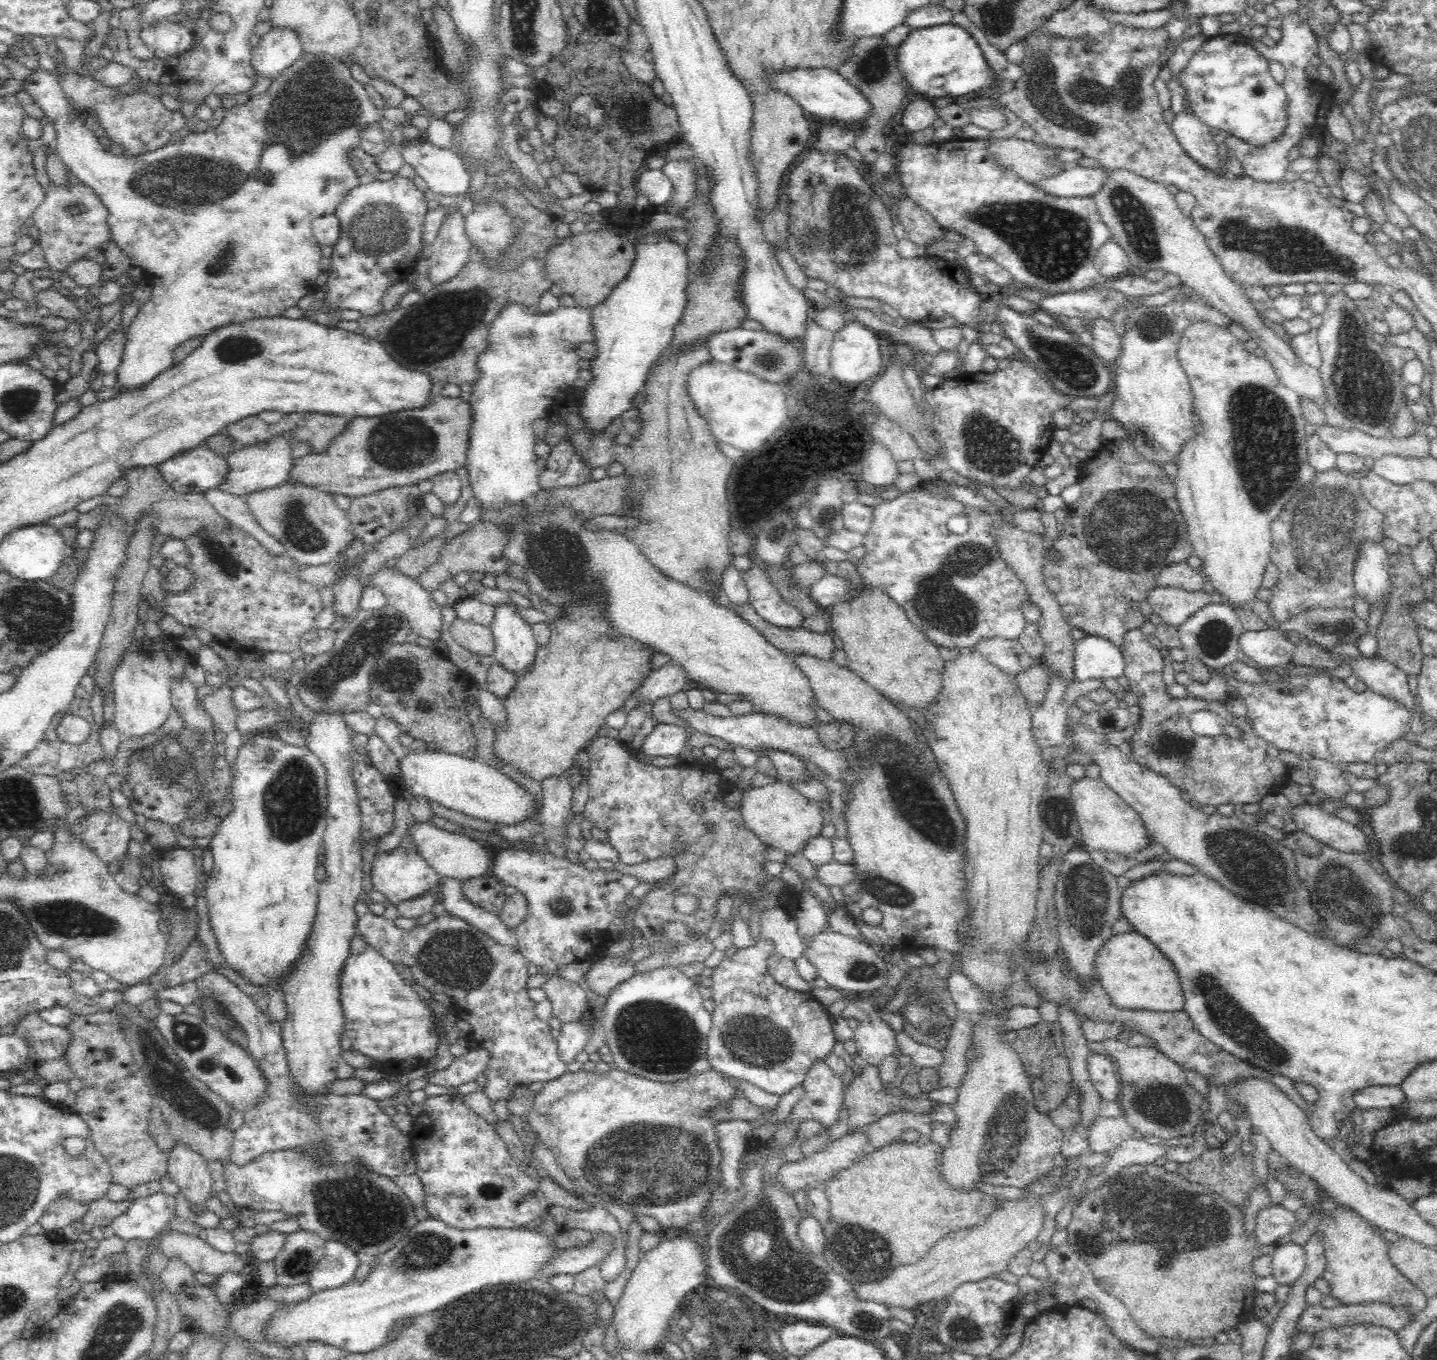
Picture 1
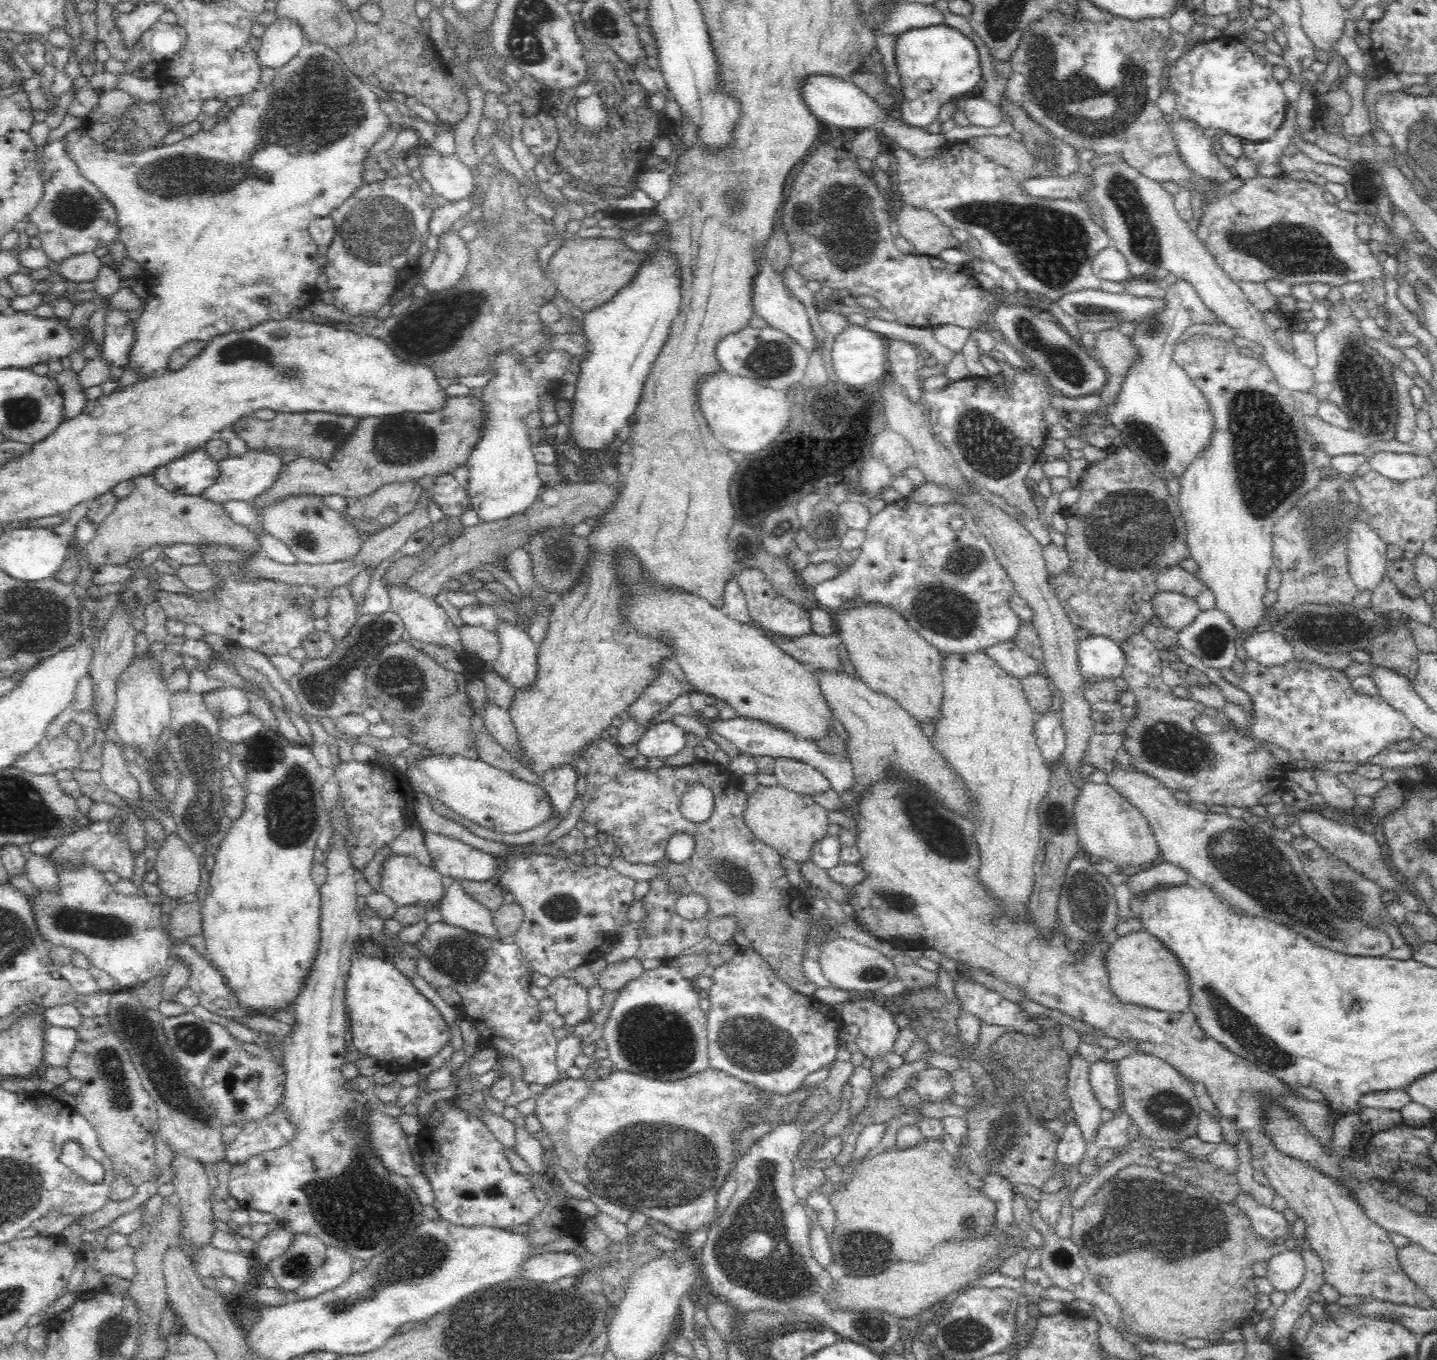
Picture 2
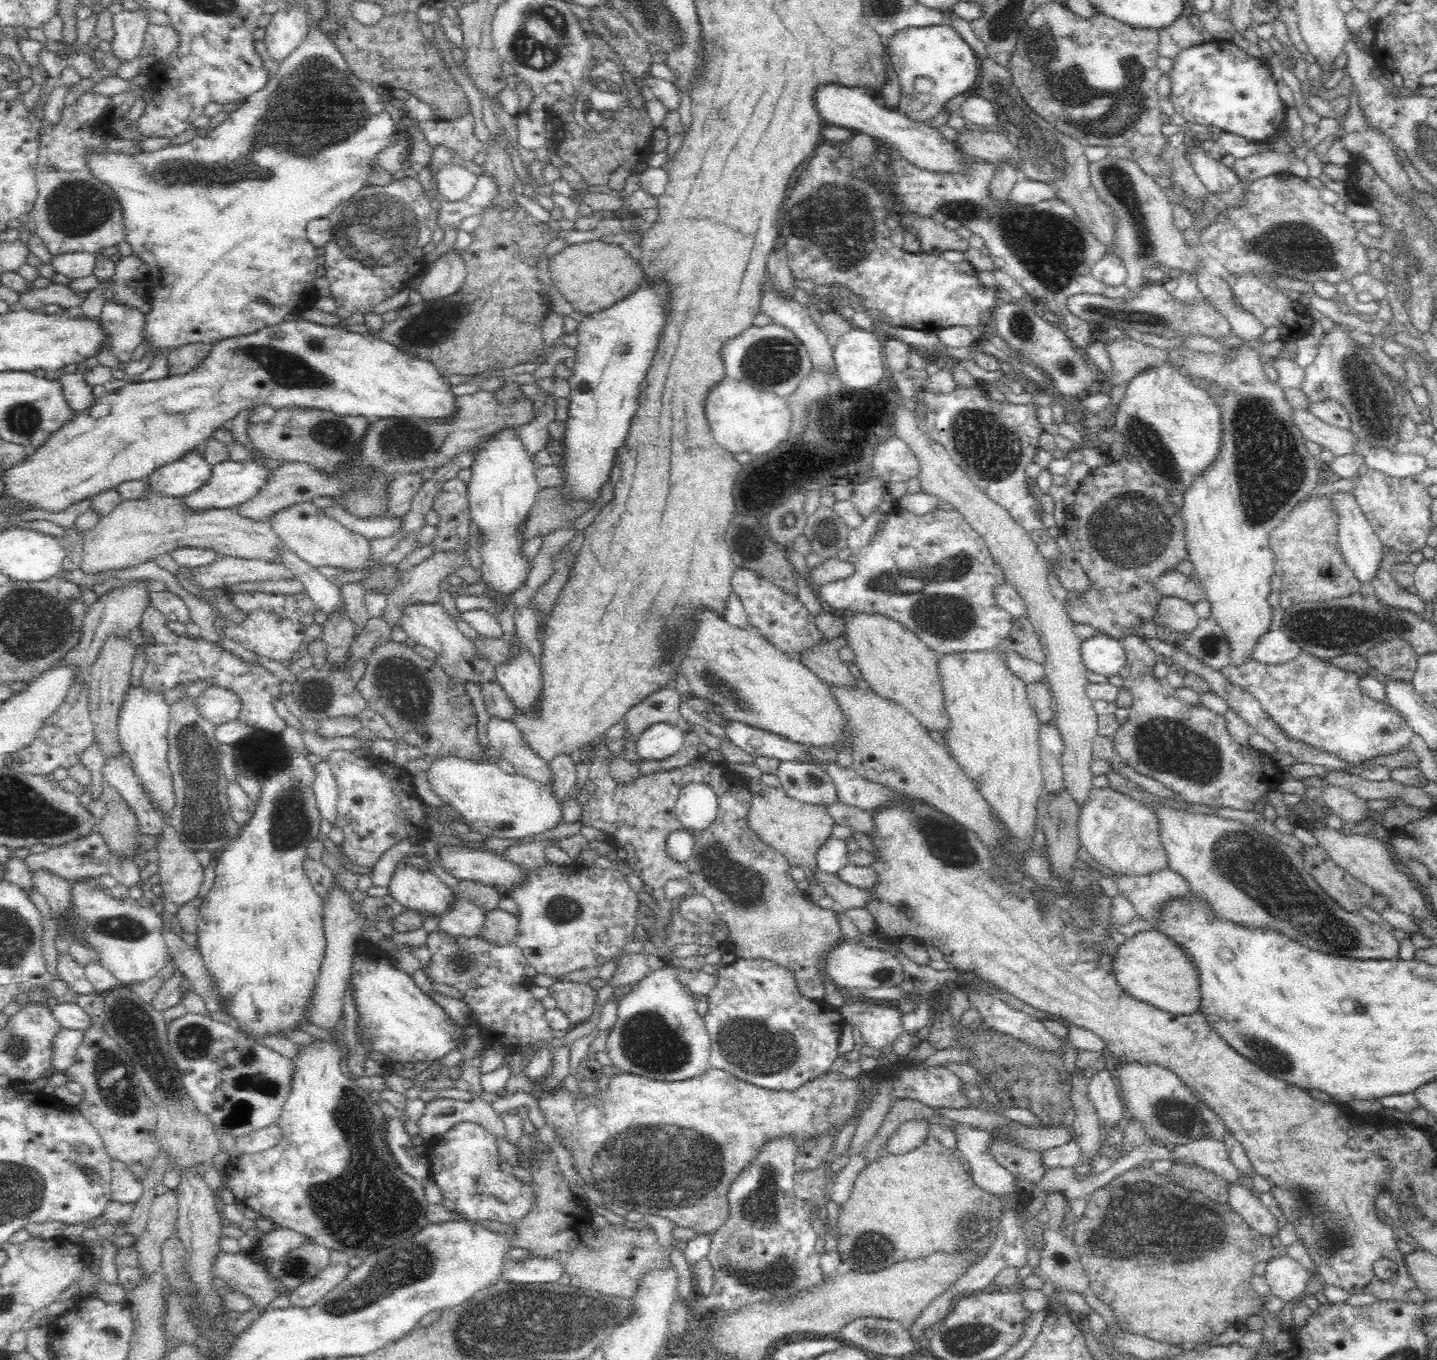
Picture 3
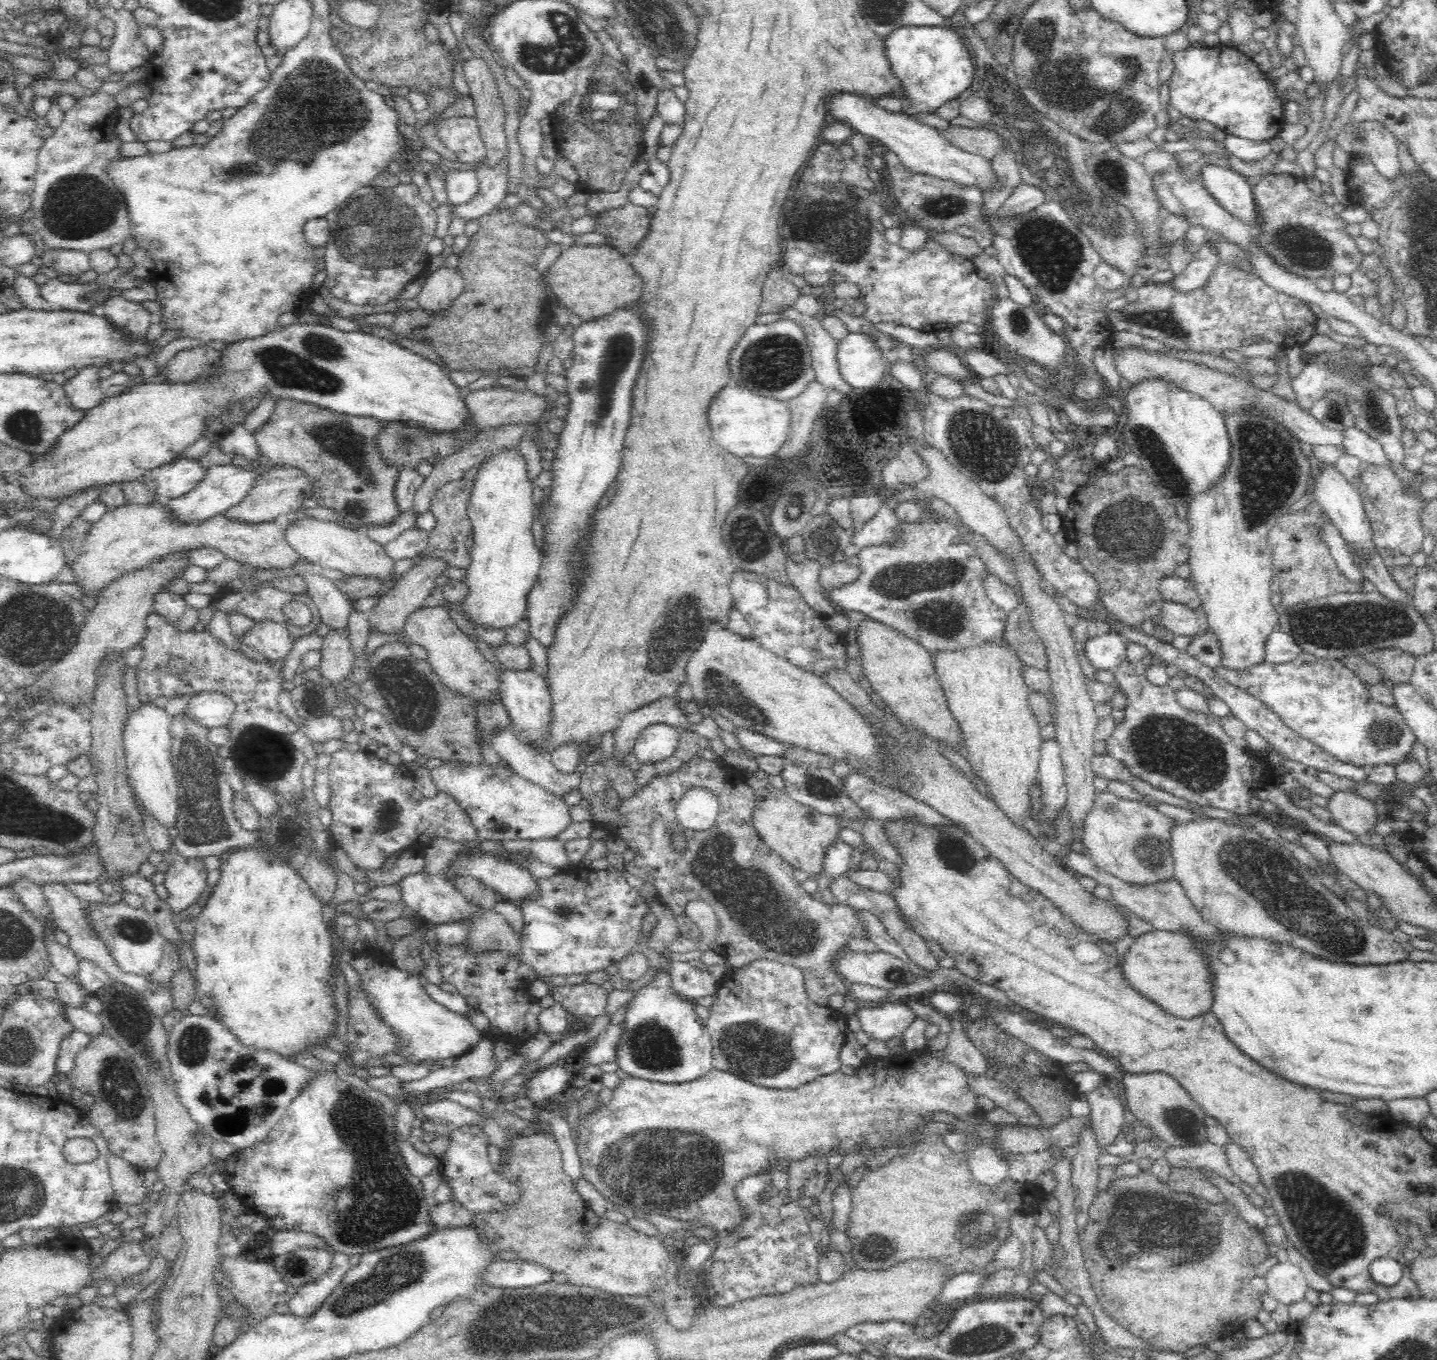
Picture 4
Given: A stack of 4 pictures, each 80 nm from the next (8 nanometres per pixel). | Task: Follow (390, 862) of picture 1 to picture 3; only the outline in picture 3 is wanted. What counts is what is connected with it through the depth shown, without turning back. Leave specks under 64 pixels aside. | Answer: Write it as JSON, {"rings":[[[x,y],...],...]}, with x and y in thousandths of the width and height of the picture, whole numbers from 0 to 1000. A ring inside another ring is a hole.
{"rings":[[[278,635],[276,642],[271,644],[270,651],[271,658],[278,663],[283,668],[288,669],[295,675],[302,674],[308,676],[312,671],[317,668],[319,662],[319,657],[311,651],[308,647],[299,640],[291,640],[285,635]]]}

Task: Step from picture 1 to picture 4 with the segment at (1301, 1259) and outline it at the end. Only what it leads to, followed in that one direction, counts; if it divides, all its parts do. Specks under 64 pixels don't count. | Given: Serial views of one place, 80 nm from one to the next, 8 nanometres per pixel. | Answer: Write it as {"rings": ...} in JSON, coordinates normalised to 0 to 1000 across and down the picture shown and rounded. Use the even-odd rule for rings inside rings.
{"rings":[[[898,927],[889,928],[880,937],[882,951],[890,959],[900,959],[908,954],[910,947],[906,935]]]}

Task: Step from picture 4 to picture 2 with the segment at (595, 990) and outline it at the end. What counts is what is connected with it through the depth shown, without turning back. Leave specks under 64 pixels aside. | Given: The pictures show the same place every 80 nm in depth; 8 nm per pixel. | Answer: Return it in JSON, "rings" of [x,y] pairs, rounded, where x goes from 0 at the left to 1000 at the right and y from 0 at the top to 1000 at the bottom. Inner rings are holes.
{"rings":[[[391,718],[385,720],[379,727],[381,732],[387,736],[387,744],[392,747],[396,756],[411,749],[408,725],[402,724],[399,719]]]}

